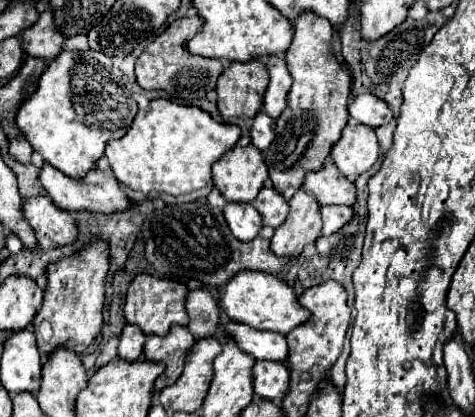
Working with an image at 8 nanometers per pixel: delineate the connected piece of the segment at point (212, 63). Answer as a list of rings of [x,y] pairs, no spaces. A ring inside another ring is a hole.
[[[187,16],[171,22],[169,28],[161,36],[157,36],[139,56],[135,66],[137,84],[145,90],[165,90],[171,98],[183,100],[183,104],[205,98],[207,92],[215,90],[217,78],[223,72],[223,62],[217,58],[195,56],[185,48],[185,44],[199,32],[199,28],[203,28],[203,18],[199,16]]]

